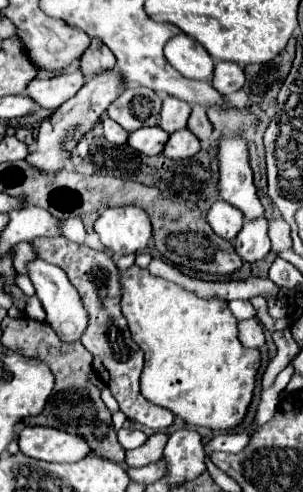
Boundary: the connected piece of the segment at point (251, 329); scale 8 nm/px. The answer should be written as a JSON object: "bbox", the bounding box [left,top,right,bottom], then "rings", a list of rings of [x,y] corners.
{"bbox":[238,319,264,347],"rings":[[[244,319],[238,321],[238,339],[244,347],[262,347],[264,345],[264,333],[258,319]]]}

